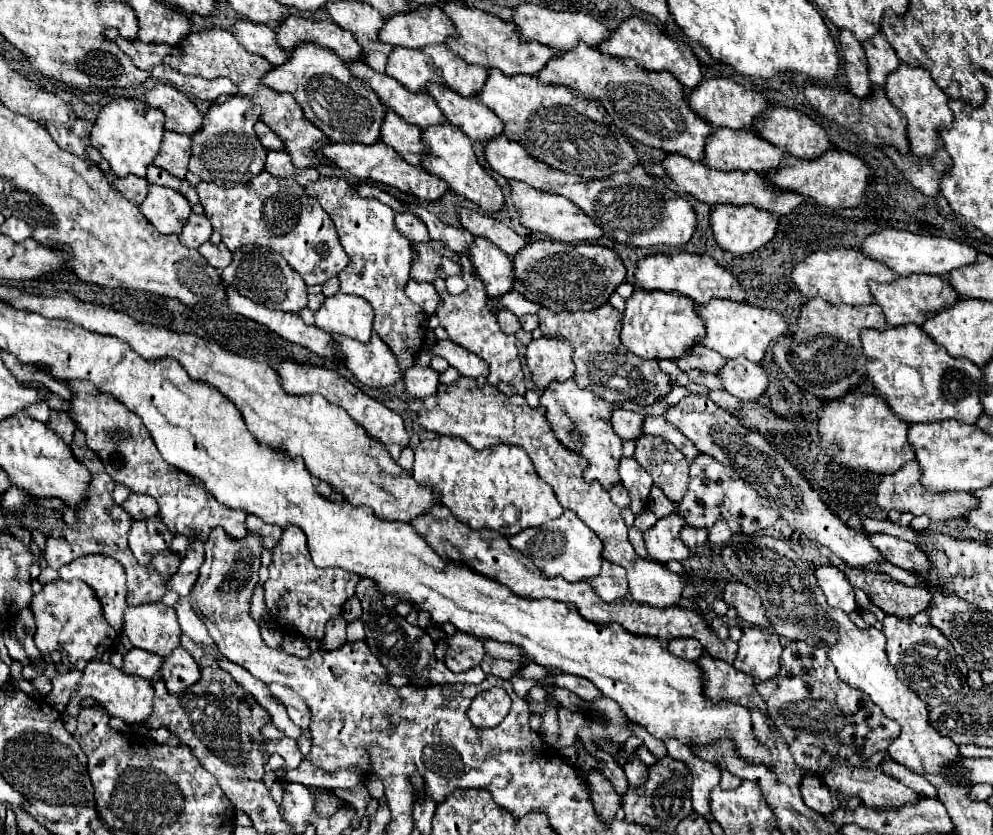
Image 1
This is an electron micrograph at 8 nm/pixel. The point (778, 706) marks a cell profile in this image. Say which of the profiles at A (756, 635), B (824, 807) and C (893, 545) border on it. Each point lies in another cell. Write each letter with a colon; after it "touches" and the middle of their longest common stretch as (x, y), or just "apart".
A: touches (779, 667)
B: touches (812, 773)
C: apart

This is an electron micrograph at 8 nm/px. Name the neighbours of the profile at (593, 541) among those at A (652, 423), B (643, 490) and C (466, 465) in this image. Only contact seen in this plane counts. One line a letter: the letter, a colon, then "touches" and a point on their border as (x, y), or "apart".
A: apart
B: apart
C: touches (526, 529)

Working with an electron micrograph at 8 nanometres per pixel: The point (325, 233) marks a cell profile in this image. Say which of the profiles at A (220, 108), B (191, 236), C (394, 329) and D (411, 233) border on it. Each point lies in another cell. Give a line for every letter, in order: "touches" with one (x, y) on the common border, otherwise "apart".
A: touches (234, 185)
B: touches (209, 221)
C: touches (337, 235)
D: apart

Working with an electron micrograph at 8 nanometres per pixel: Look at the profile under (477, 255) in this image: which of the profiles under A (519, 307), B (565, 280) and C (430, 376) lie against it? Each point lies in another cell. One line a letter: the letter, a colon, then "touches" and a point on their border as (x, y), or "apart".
A: touches (504, 293)
B: touches (512, 273)
C: apart

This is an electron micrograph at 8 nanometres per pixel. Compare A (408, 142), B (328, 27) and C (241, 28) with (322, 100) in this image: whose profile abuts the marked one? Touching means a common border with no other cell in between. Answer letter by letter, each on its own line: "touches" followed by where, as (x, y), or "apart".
A: touches (381, 125)
B: touches (320, 46)
C: touches (283, 63)

